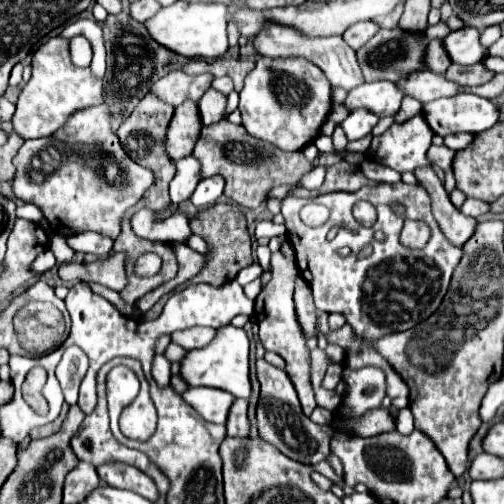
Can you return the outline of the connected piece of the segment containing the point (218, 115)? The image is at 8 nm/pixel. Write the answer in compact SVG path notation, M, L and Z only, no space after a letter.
M208 88L206 94L200 98L198 106L200 106L200 116L202 116L204 126L220 122L224 116L224 110L226 110L226 94L222 94L214 88Z

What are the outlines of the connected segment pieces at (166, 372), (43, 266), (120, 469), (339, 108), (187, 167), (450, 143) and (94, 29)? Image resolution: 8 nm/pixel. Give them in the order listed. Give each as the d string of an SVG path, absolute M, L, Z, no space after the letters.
M156 354L152 360L152 378L160 388L168 386L170 382L170 362L162 354Z
M44 250L44 252L40 252L40 254L36 256L36 260L32 262L30 270L32 270L34 274L44 274L44 272L52 270L54 266L56 266L56 258L54 258L54 254L52 254L50 250Z
M100 464L100 468L96 468L96 472L102 482L106 482L114 488L132 490L132 492L148 498L150 502L156 502L156 498L158 498L154 482L138 468L132 468L128 464Z
M333 104L328 115L328 120L331 120L336 124L341 124L349 113L349 110L344 106L344 104Z
M192 154L186 158L180 158L176 162L176 174L170 182L172 204L180 204L184 200L190 200L198 182L200 182L200 162L196 162L196 158Z
M456 132L456 134L448 134L444 136L444 146L452 148L452 150L462 150L468 144L472 144L474 134L466 134L466 132Z
M80 18L80 20L72 22L72 24L68 24L68 26L60 32L62 38L72 38L72 36L78 36L78 34L86 36L86 38L92 42L92 46L104 44L104 40L102 40L102 28L100 28L94 20L84 20L84 18Z

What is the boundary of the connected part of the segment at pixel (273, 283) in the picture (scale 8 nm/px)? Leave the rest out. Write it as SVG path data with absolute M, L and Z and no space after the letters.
M274 252L270 260L272 268L272 280L264 286L264 290L258 294L258 302L254 300L254 316L258 316L258 326L260 326L260 340L266 350L272 350L280 354L286 360L286 374L290 376L298 398L302 402L302 412L309 417L315 409L314 390L310 384L310 358L308 358L308 348L306 348L306 336L300 330L300 324L296 320L296 310L294 310L294 278L298 276L296 260L286 258L282 252Z

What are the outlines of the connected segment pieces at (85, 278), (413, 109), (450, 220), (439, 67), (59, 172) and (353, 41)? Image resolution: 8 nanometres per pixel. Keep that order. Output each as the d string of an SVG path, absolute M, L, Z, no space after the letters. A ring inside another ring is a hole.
M122 252L110 254L108 258L96 260L90 264L68 262L68 264L62 264L58 268L58 276L64 282L72 282L78 278L82 282L98 282L98 284L104 284L104 286L120 292L128 284L124 262L126 262L126 256Z
M405 96L400 106L400 112L396 112L394 120L396 120L396 122L404 122L404 120L420 114L420 110L422 110L422 104L420 102L409 96Z
M430 166L418 168L416 180L428 190L432 198L432 214L444 232L444 236L454 244L454 246L464 246L464 242L474 234L476 230L476 220L470 216L464 216L458 208L452 206L442 182L438 180L436 172Z
M430 40L428 48L424 52L424 68L430 70L430 72L436 72L436 74L444 74L450 64L452 62L450 62L448 54L444 52L442 42L440 40Z
M106 104L74 112L64 128L50 138L26 140L18 150L14 164L16 174L12 180L12 194L16 200L36 204L48 224L52 224L54 232L60 232L62 236L94 230L116 238L120 234L124 210L134 206L154 182L148 168L138 166L124 154L118 136L110 128ZM50 154L54 154L56 160L52 160ZM106 162L116 162L116 180L122 178L122 182L118 180L112 184L106 180Z
M358 22L358 24L350 26L350 28L344 32L344 40L346 40L354 50L358 50L358 48L364 46L376 32L378 32L378 26L376 26L374 22Z

